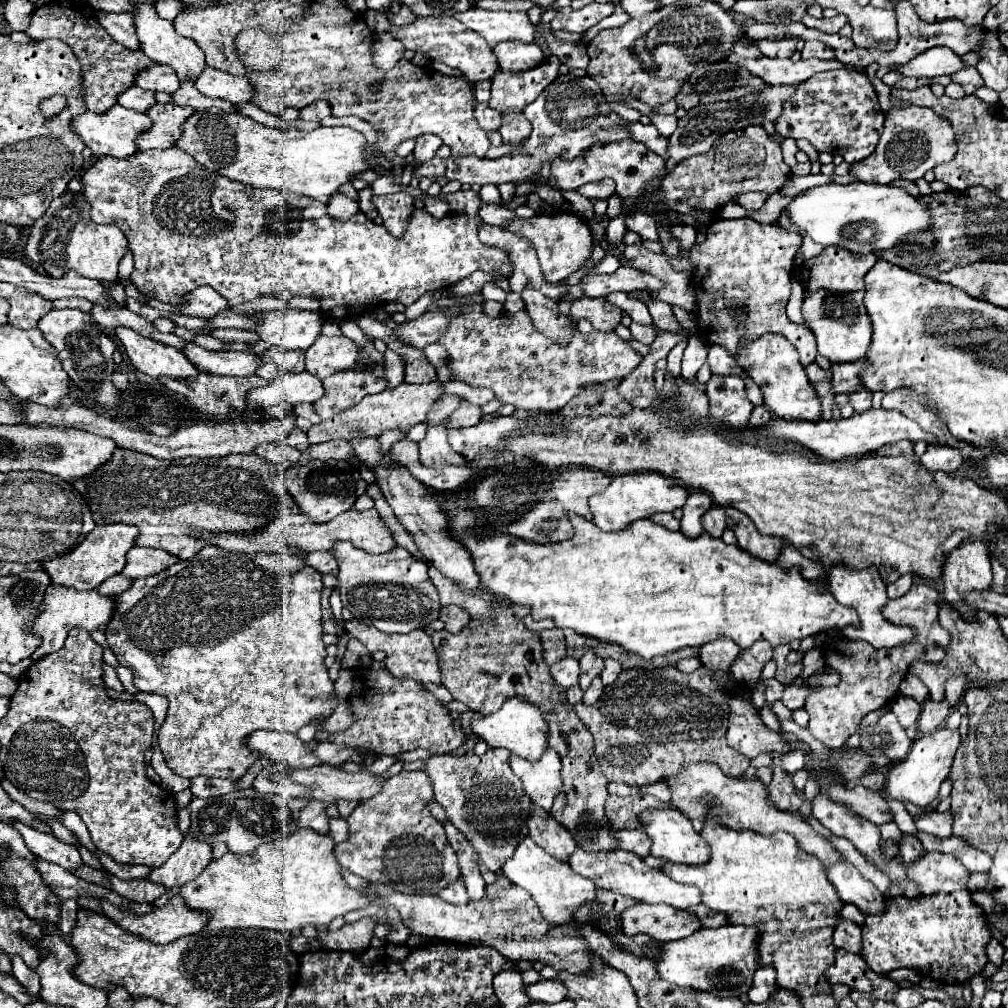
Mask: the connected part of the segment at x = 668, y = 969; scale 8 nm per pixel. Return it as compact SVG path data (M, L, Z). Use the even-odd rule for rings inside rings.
M723 925L719 929L699 929L691 937L679 941L659 943L655 955L641 955L657 965L657 975L675 985L687 985L693 989L703 989L719 997L743 995L749 991L757 963L757 929L743 925Z

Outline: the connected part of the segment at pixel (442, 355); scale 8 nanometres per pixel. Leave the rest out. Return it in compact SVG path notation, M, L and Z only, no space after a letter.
M438 343L429 344L423 349L428 361L436 368L446 364L447 352Z

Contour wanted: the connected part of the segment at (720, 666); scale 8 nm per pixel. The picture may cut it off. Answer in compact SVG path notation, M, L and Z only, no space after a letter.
M717 639L699 647L699 659L711 671L725 671L737 659L739 651L731 639Z

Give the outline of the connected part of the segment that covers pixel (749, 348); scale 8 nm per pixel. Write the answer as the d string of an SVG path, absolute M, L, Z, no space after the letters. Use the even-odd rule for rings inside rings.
M765 333L757 337L753 343L743 343L741 353L735 357L737 365L743 365L743 369L751 375L751 379L759 385L763 393L763 403L767 409L783 419L807 419L817 421L821 419L821 403L815 395L815 389L807 381L807 375L803 371L803 365L799 363L797 349L781 335Z

